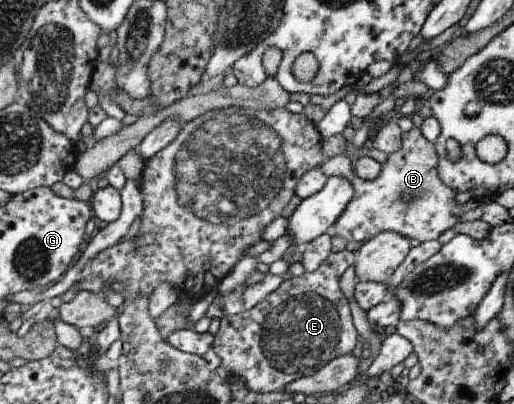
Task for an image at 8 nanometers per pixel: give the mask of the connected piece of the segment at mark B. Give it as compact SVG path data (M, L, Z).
M416 128L403 133L400 147L388 153L380 175L373 181L359 179L352 171L352 162L342 154L330 157L319 171L326 178L335 176L350 179L355 189L351 203L337 223L333 224L334 236L348 243L362 243L376 233L392 231L419 243L437 239L459 221L462 213L478 206L472 200L462 205L454 201L455 193L444 187L438 179L437 161L433 144L424 139Z

